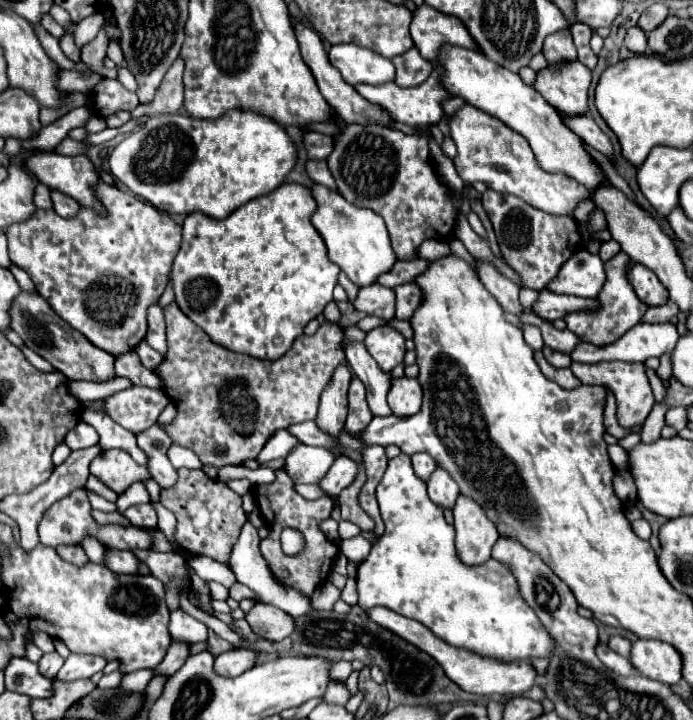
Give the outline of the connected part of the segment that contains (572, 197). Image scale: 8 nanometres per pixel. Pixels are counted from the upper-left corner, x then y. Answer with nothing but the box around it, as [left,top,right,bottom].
[449,104,589,214]

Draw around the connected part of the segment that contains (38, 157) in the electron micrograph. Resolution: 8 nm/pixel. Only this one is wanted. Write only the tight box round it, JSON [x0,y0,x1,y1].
[25,152,107,216]

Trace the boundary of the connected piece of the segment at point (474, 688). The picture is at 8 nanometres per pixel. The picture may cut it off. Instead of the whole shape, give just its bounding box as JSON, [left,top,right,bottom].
[367,606,535,696]

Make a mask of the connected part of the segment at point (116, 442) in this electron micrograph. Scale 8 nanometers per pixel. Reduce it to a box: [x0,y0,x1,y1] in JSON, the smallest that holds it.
[83,410,147,464]

